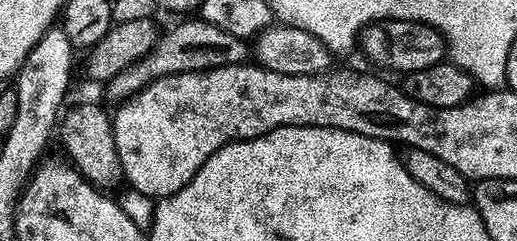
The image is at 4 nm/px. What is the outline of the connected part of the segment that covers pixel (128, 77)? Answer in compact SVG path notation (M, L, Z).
M184 18L168 33L157 39L156 45L143 58L126 66L116 75L116 102L136 95L154 80L183 72L207 72L210 68L225 68L231 64L245 63L244 44L235 31L227 32L199 18Z

